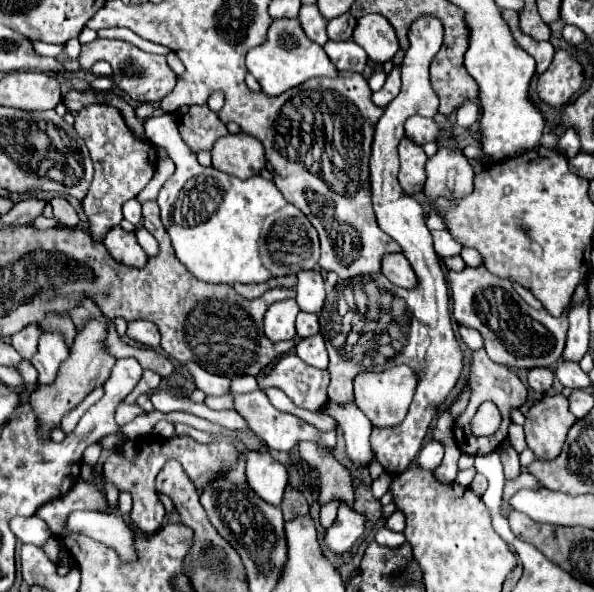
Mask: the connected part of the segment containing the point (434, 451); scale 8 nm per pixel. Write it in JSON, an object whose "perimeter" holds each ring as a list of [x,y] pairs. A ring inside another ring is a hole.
{"perimeter":[[[430,440],[430,442],[426,442],[424,448],[420,450],[420,454],[418,454],[418,458],[416,458],[416,468],[434,472],[436,466],[440,466],[442,456],[444,456],[444,446],[442,446],[440,442]]]}

